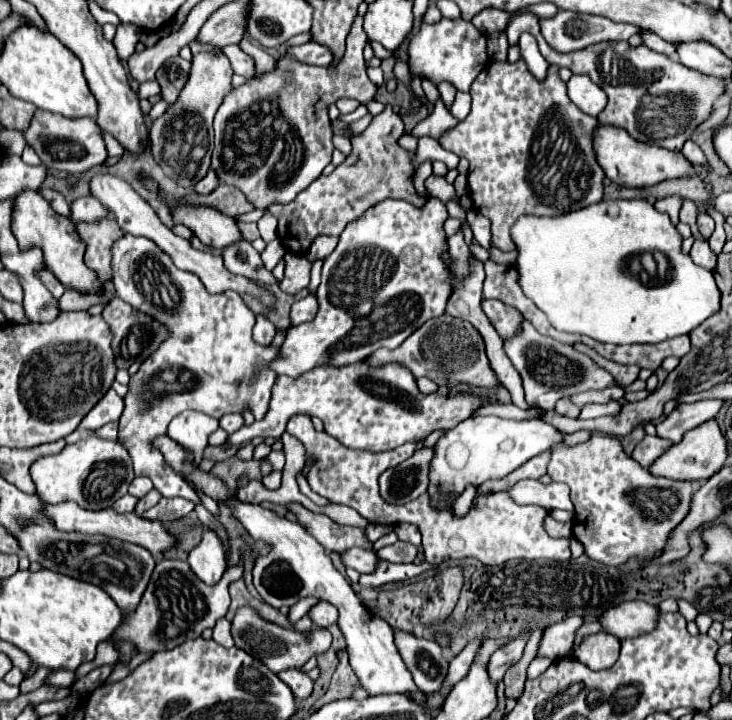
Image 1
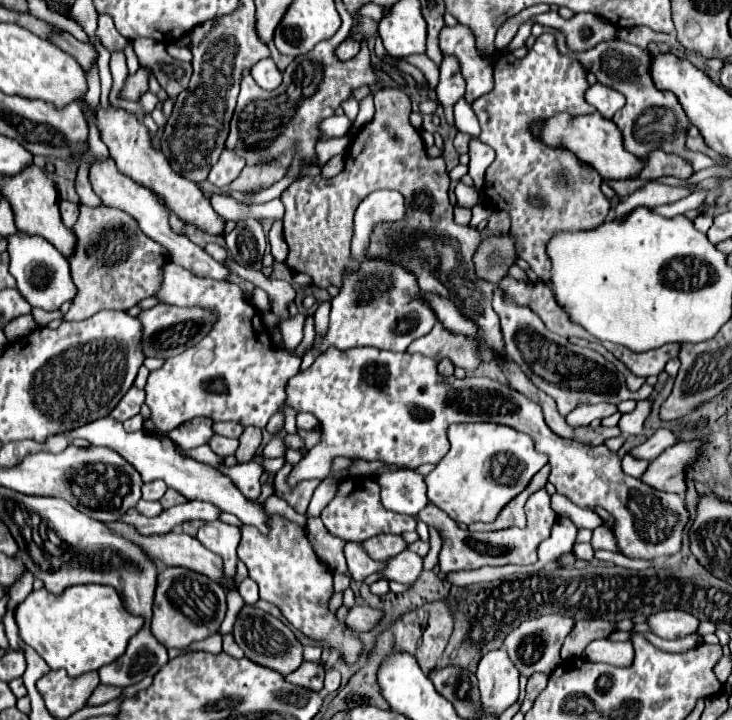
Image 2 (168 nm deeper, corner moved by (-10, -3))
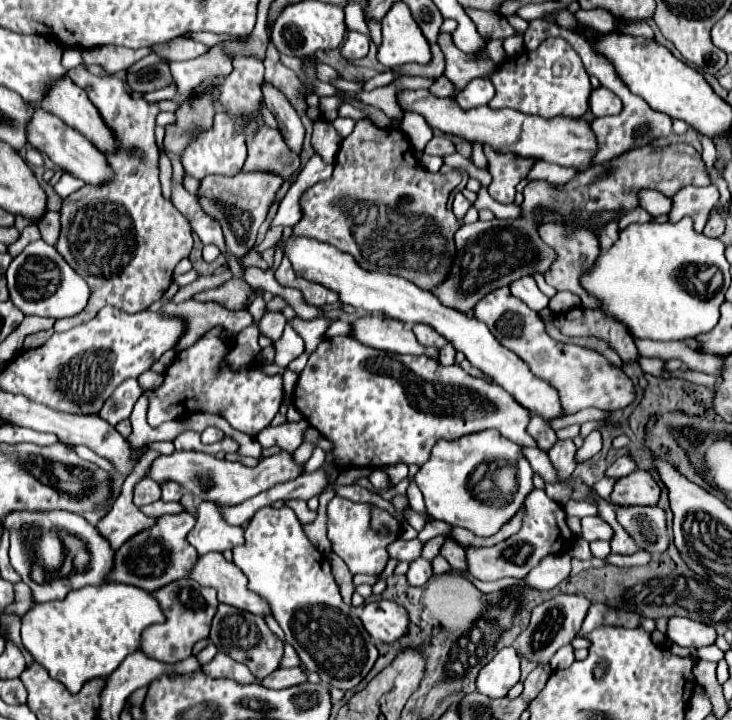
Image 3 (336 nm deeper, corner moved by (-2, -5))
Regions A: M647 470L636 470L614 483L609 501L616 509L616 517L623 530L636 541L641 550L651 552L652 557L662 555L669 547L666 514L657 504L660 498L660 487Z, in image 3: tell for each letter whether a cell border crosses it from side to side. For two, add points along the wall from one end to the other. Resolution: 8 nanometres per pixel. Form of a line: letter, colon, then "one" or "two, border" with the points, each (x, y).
A: two, border (656, 506), (635, 506), (615, 507)

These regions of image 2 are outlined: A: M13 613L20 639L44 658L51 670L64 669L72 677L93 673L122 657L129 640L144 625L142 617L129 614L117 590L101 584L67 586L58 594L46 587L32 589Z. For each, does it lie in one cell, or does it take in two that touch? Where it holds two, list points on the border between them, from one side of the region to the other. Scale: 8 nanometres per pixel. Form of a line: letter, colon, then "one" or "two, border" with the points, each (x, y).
A: one

